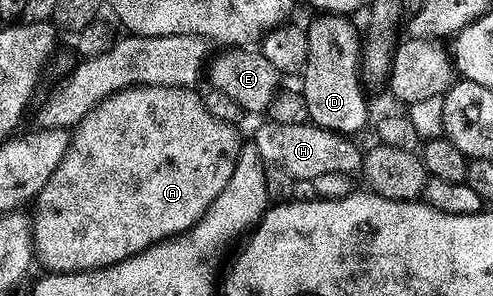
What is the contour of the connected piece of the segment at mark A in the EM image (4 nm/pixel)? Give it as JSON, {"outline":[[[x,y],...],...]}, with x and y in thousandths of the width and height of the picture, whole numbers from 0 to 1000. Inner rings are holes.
{"outline":[[[274,287],[249,307],[235,307],[205,334],[162,412],[148,432],[140,459],[140,497],[130,517],[118,568],[97,598],[97,611],[67,676],[69,733],[61,757],[65,824],[75,885],[93,899],[101,922],[136,929],[148,916],[197,916],[201,902],[225,902],[229,889],[252,882],[270,861],[327,821],[333,807],[351,807],[357,794],[394,764],[402,736],[416,720],[422,693],[446,666],[454,625],[462,625],[462,598],[471,598],[471,571],[479,571],[483,520],[491,514],[493,459],[483,459],[485,432],[471,416],[456,416],[430,395],[414,355],[410,321],[383,294],[316,294]]]}

